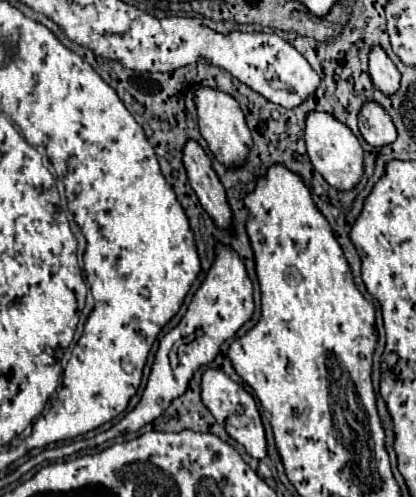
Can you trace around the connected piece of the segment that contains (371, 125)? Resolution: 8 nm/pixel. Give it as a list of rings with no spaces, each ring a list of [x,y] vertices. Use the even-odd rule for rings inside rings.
[[[373,100],[361,106],[359,130],[363,138],[375,148],[383,144],[391,144],[397,138],[397,130],[395,130],[395,124],[391,122],[391,116],[387,114],[387,110],[381,104]]]

